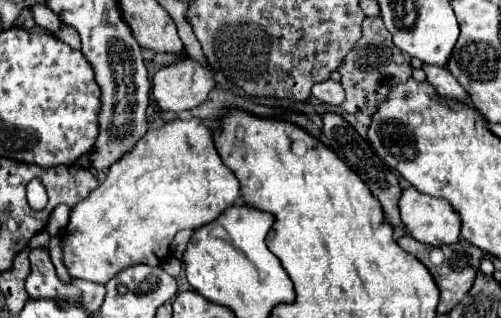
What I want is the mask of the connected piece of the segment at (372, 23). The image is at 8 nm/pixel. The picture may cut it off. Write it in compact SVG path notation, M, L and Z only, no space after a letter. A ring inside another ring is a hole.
M364 18L362 22L362 38L356 42L356 46L346 54L344 62L338 68L342 80L342 88L346 90L346 98L342 102L342 108L350 114L354 112L364 112L372 114L374 106L378 100L386 98L388 86L406 82L412 76L412 66L410 66L410 56L404 54L390 38L388 30L382 24L382 18Z

